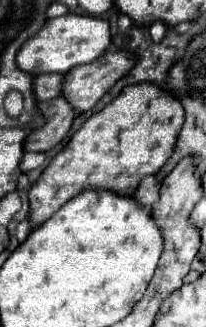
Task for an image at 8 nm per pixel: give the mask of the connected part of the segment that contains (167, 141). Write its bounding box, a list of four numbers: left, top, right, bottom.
[30,83,184,227]

